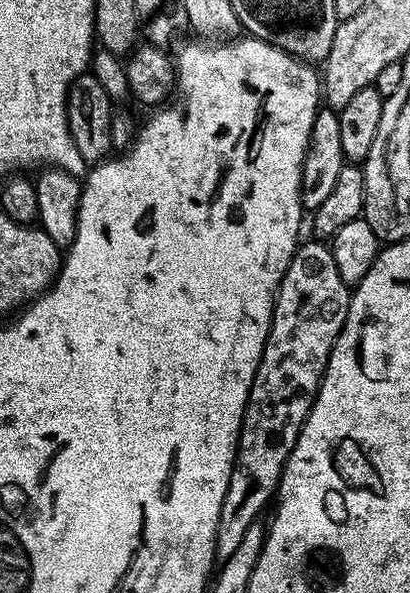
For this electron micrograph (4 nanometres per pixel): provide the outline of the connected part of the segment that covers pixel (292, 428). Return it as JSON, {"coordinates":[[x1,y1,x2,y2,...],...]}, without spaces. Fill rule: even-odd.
{"coordinates":[[318,239,309,240,303,240,294,252,274,299,274,319,270,322,270,334,248,395,232,479,220,511,214,548,219,562,235,553,248,527,256,524,262,508,277,494,278,480,308,419,318,384,326,374,330,352,350,310,352,289,340,279,330,245]]}

